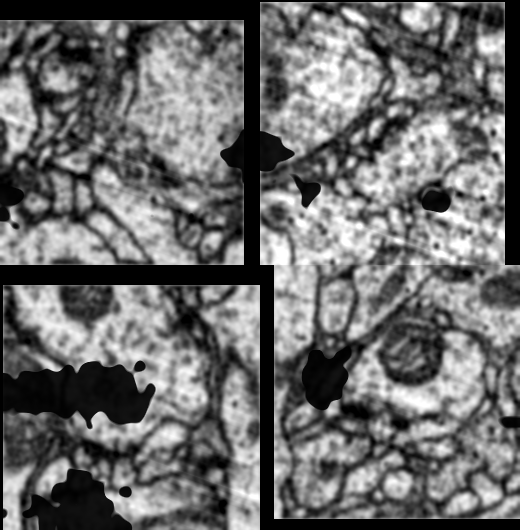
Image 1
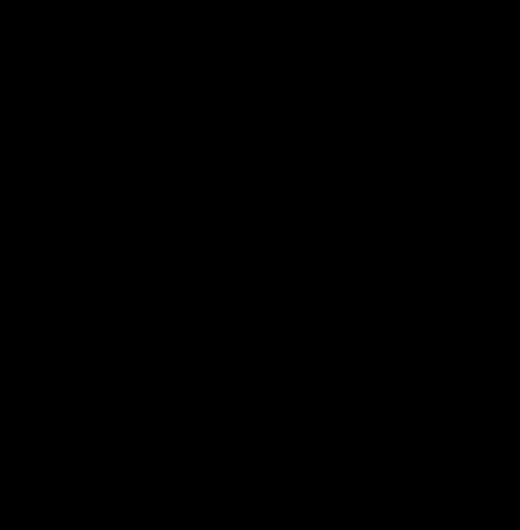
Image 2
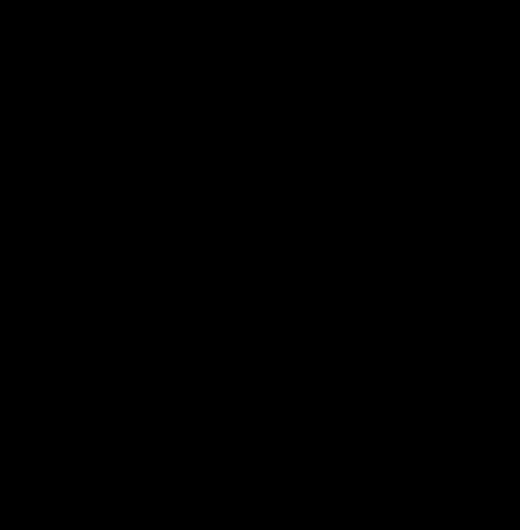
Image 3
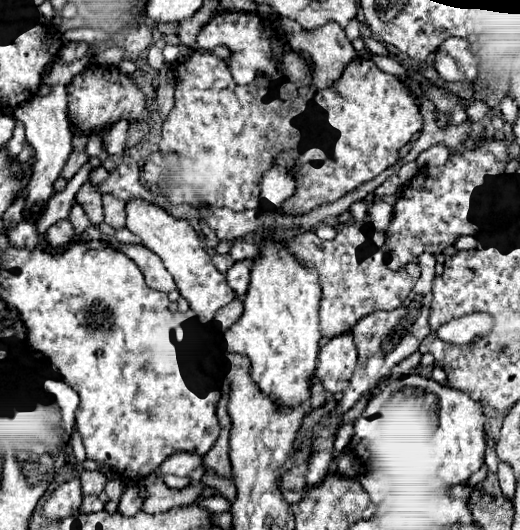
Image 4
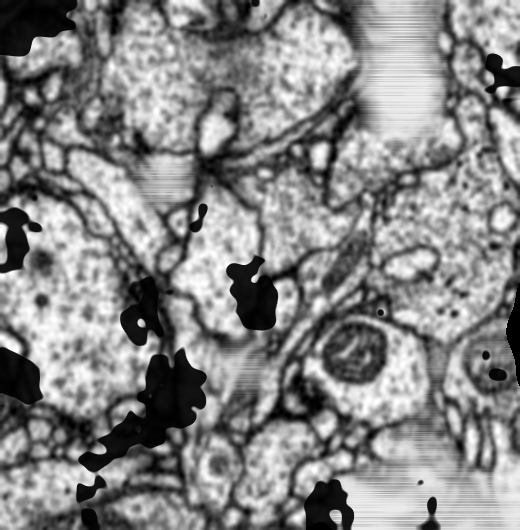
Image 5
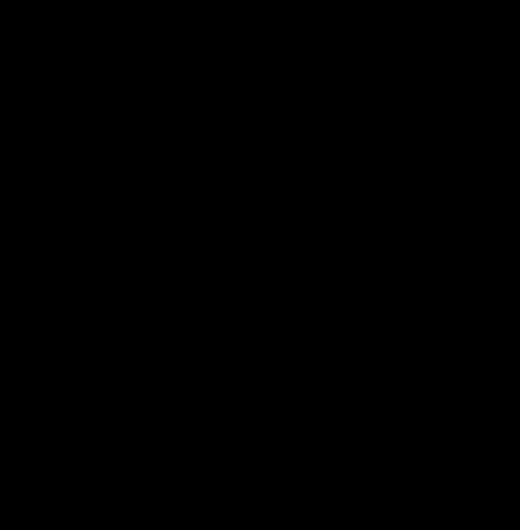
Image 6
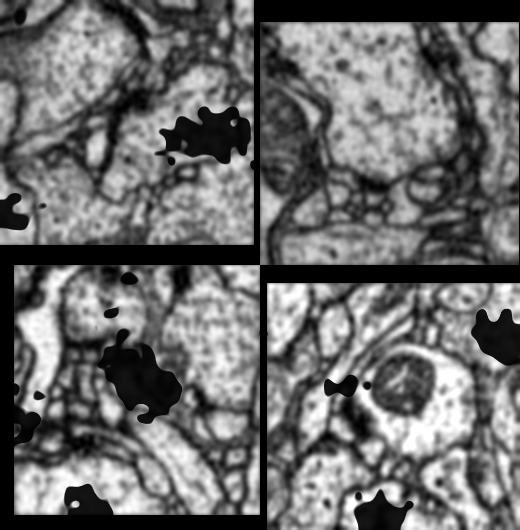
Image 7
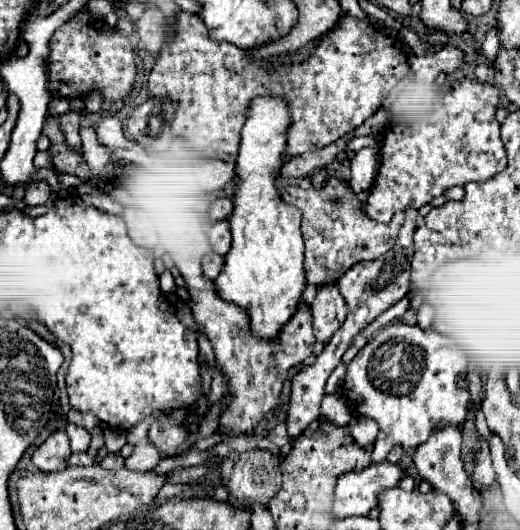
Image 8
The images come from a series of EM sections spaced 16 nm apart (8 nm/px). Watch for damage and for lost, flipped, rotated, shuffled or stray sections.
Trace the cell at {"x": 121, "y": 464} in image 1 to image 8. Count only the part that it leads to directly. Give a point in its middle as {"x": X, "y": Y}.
{"x": 114, "y": 461}

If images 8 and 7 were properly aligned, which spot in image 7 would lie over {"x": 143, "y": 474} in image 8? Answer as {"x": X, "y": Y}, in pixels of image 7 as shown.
{"x": 402, "y": 230}

